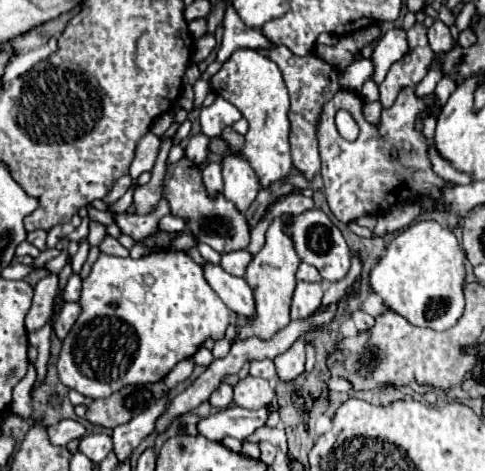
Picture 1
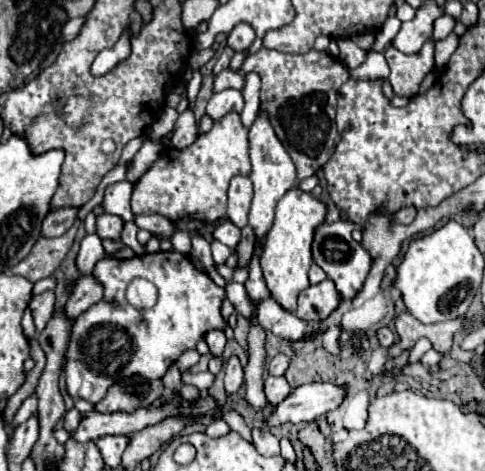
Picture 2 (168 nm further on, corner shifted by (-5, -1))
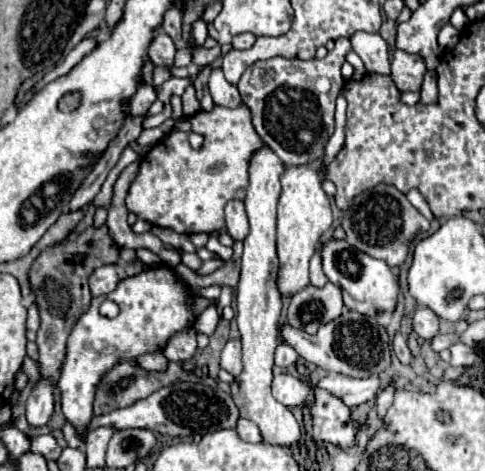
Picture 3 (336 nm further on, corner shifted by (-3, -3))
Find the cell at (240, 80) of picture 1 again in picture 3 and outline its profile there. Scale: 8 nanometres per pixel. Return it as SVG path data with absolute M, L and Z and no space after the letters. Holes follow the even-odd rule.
M266 146L258 150L250 162L250 186L244 198L246 214L250 218L250 234L244 240L242 274L236 286L236 320L242 334L244 370L232 382L232 398L240 410L240 416L252 420L260 428L266 444L284 446L296 454L300 442L300 426L292 412L286 406L278 404L270 392L274 350L278 346L278 322L282 312L282 294L278 292L280 266L276 256L276 204L280 198L282 172L282 160Z

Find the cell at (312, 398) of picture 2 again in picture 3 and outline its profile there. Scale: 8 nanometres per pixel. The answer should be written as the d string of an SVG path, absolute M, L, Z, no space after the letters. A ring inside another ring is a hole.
M330 372L318 382L318 386L342 398L342 402L346 402L348 406L360 406L376 398L376 392L380 390L380 378L372 376L364 380L354 380L354 378L346 378L342 374Z

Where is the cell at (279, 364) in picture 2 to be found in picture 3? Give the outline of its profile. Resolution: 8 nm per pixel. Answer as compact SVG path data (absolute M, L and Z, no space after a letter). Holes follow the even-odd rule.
M280 342L278 348L276 348L276 366L290 366L290 364L294 364L296 360L298 360L296 350L294 350L290 344Z

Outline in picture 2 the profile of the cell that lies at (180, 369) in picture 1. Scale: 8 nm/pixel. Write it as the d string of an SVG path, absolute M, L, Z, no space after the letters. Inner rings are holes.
M186 350L186 352L176 360L176 366L178 366L178 370L184 374L184 372L188 372L198 360L200 360L200 354L198 354L196 350Z

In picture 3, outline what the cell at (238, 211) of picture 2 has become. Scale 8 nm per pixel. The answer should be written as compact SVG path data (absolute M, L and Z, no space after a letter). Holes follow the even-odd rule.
M232 200L226 204L226 230L232 240L244 240L248 232L248 216L244 210L244 202Z

